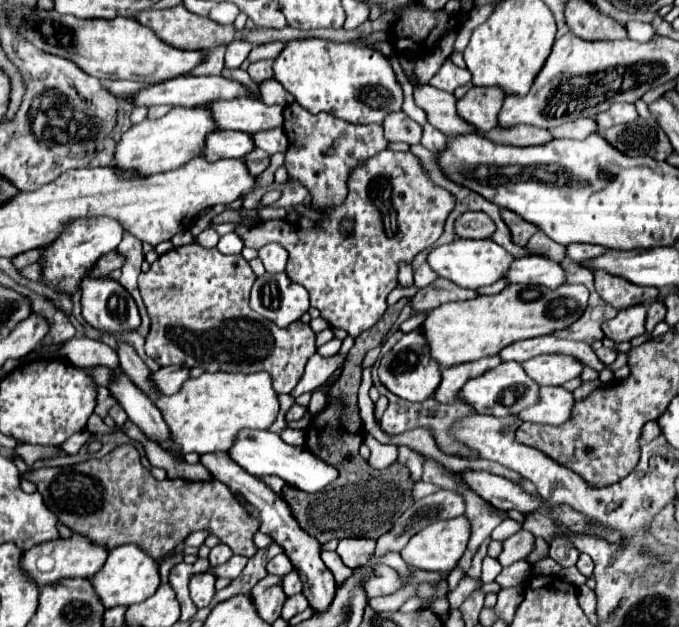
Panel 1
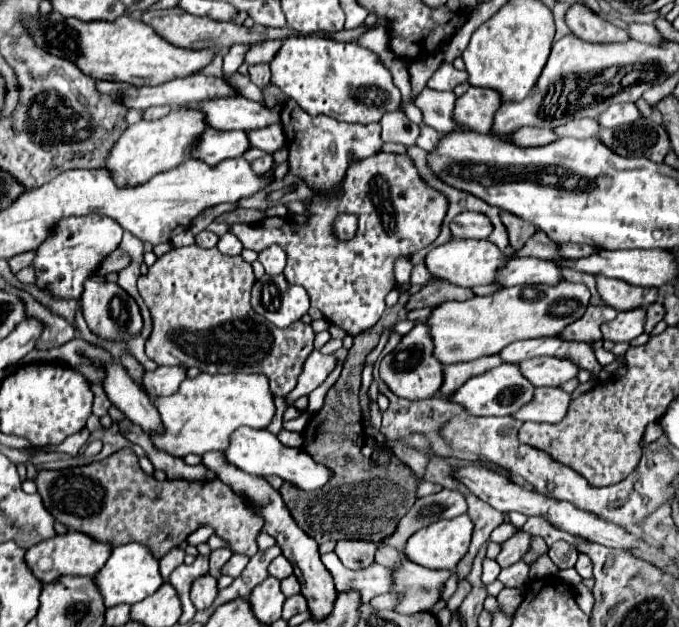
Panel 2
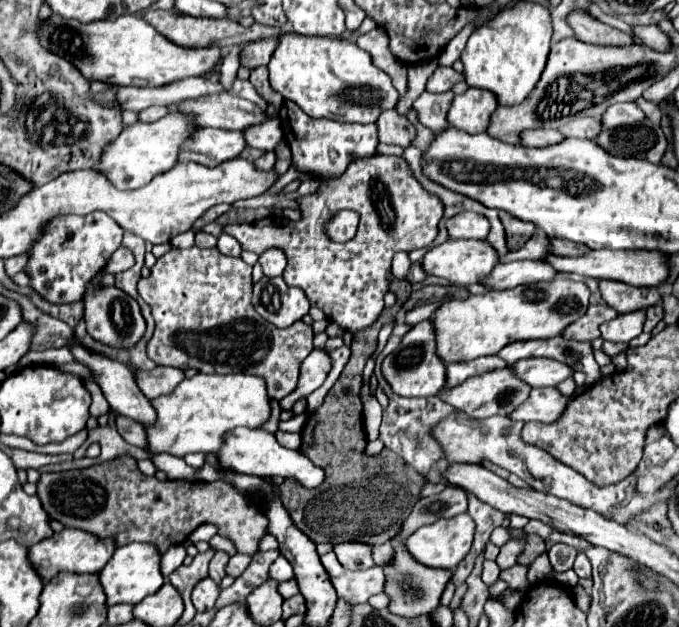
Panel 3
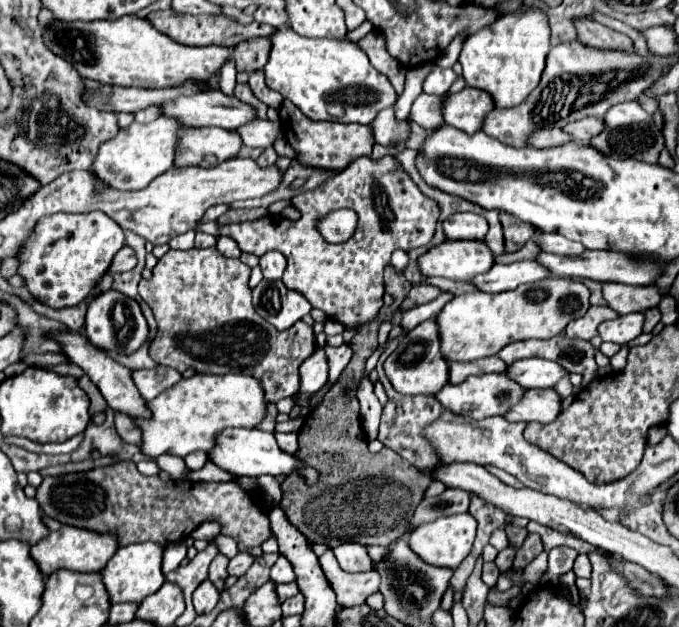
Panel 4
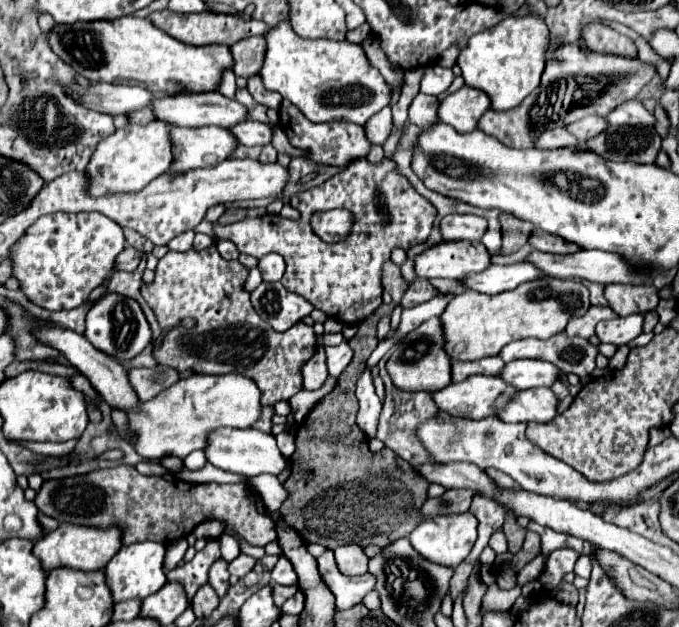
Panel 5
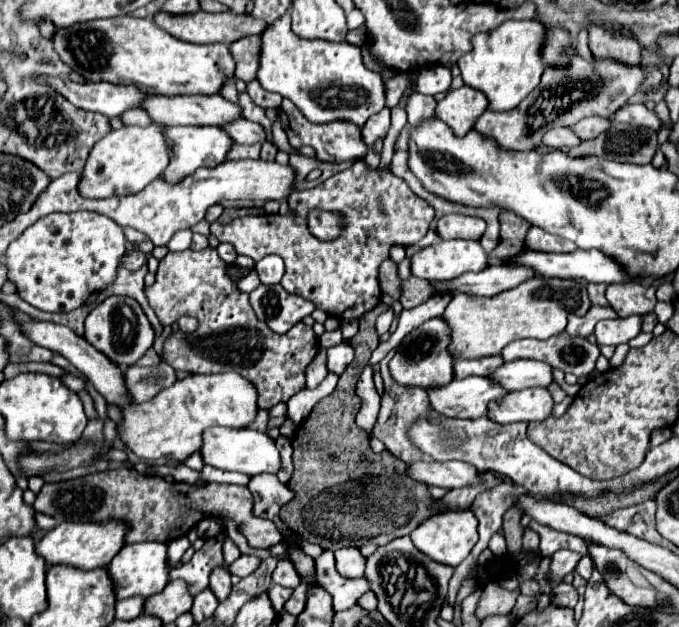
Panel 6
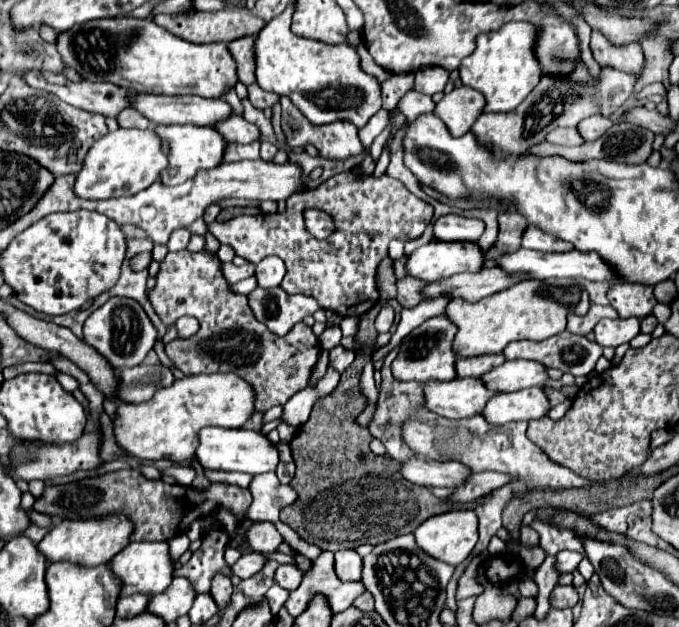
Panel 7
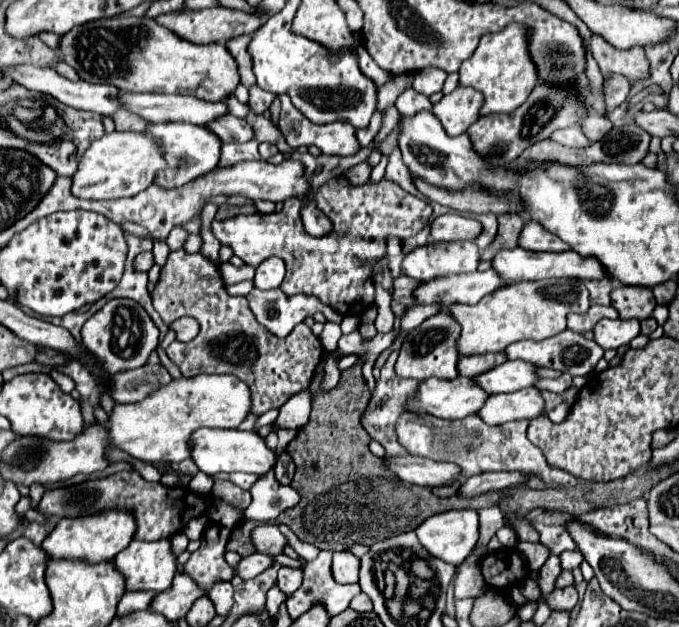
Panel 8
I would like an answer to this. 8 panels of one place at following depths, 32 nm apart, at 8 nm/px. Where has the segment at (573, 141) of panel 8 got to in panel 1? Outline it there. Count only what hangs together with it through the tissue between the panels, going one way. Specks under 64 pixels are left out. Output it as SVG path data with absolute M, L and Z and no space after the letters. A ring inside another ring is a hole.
M516 126L510 130L496 130L494 128L482 136L494 138L494 142L506 142L512 146L540 146L540 144L546 144L554 138L548 130L536 128L536 126Z

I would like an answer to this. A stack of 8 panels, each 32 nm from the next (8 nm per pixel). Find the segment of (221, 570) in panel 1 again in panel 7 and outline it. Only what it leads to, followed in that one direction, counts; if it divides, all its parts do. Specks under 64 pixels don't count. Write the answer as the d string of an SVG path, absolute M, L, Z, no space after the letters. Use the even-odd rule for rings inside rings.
M252 552L252 554L246 554L242 556L234 566L232 566L232 574L240 576L242 580L244 578L250 578L254 574L258 574L266 564L266 556L264 554L258 554L258 552Z

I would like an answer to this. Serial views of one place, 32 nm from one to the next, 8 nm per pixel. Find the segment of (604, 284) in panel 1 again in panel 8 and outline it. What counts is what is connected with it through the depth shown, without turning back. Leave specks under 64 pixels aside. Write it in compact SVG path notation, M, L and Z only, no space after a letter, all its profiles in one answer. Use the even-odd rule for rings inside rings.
M618 286L612 292L612 306L618 310L622 320L646 320L656 308L652 290L640 286Z

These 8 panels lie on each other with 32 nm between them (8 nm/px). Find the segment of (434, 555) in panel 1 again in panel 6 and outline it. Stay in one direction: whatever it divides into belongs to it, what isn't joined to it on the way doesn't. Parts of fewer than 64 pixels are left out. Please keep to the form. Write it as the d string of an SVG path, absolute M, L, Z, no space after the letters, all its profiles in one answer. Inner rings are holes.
M458 510L458 512L446 512L446 514L436 514L428 518L410 536L412 536L414 546L418 546L418 550L422 550L426 556L448 566L458 566L478 542L476 528L478 528L478 520L472 514L472 510Z

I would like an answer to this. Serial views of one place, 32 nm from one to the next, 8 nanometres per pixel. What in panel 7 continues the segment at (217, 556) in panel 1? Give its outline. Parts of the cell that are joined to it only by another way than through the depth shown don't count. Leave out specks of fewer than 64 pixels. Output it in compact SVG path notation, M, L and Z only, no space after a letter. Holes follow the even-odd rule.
M214 578L212 588L210 588L210 596L212 596L214 602L218 604L218 610L224 608L224 606L230 602L232 592L234 592L234 590L232 590L230 578Z

